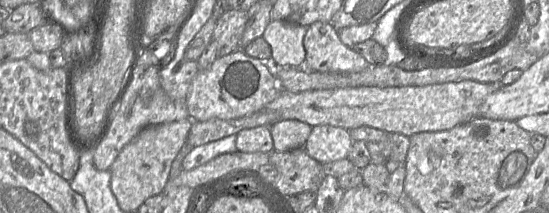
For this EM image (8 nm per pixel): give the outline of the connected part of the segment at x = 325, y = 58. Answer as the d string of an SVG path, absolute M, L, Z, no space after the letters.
M317 21L307 27L303 40L306 51L304 68L318 72L357 73L367 69L368 61L351 47L342 43L331 22Z

